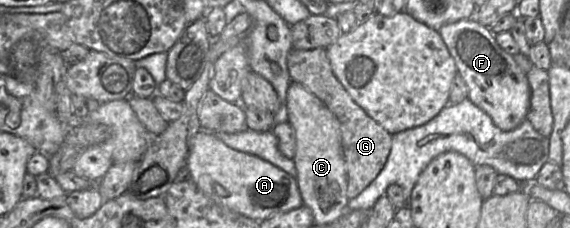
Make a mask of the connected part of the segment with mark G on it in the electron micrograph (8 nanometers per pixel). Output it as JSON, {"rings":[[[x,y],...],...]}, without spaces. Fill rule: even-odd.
{"rings":[[[325,48],[295,49],[287,56],[290,78],[317,96],[340,122],[347,171],[347,197],[357,197],[384,168],[392,146],[392,135],[373,120],[350,96],[335,76]]]}

